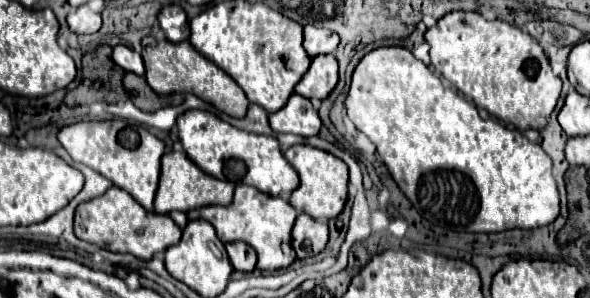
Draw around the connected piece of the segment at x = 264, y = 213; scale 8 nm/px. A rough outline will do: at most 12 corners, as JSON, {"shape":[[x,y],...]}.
{"shape":[[238,184],[228,206],[196,208],[222,242],[246,242],[256,268],[288,268],[298,212]]}

